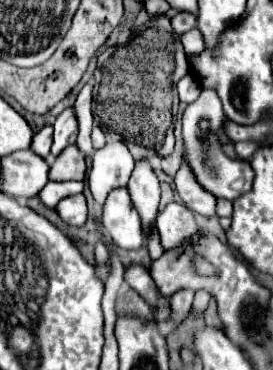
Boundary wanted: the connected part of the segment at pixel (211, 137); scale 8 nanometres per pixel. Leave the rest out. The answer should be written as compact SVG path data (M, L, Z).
M204 88L200 98L192 104L186 106L184 110L184 128L182 128L182 138L184 138L184 160L190 166L196 182L210 192L216 198L226 198L230 202L234 202L238 196L246 194L252 190L252 182L254 182L254 170L250 166L250 162L242 162L242 160L230 160L224 152L222 152L222 142L220 142L220 132L222 126L226 122L224 110L222 110L222 102L216 94L214 88Z

